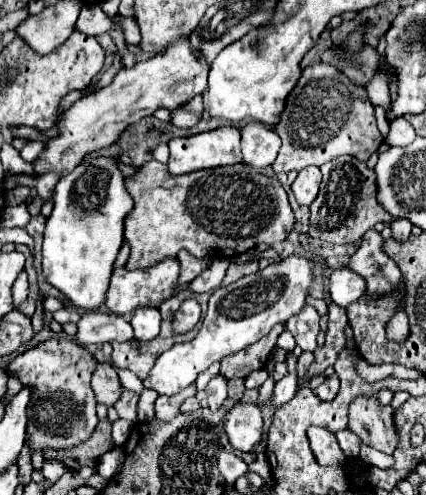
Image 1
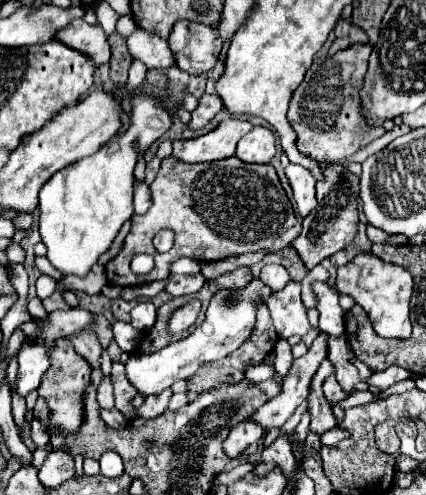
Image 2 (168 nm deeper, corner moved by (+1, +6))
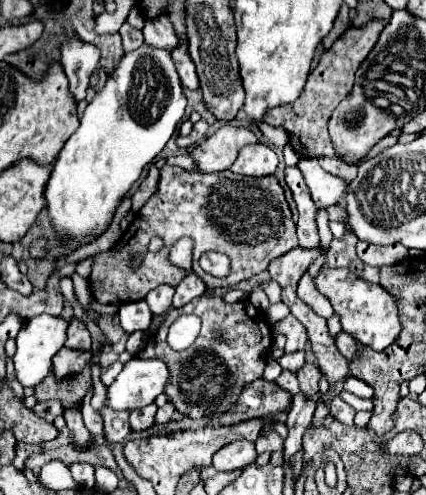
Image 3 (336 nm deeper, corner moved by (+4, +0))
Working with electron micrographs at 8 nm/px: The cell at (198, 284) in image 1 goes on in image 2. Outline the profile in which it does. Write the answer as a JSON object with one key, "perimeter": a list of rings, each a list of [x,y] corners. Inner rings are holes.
{"perimeter":[[[172,274],[170,280],[166,282],[164,290],[170,296],[186,296],[186,294],[196,294],[204,286],[206,278],[200,276],[184,276],[184,274]]]}

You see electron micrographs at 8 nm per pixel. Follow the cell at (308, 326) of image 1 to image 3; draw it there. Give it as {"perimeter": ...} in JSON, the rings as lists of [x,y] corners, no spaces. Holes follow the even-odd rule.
{"perimeter":[[[263,282],[261,286],[267,292],[267,298],[269,298],[271,304],[279,304],[281,302],[281,286],[277,286],[277,282]]]}

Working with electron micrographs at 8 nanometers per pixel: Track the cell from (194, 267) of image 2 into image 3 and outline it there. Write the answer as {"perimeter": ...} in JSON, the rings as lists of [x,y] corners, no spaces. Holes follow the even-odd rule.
{"perimeter":[[[187,270],[187,278],[177,286],[173,302],[191,302],[201,294],[205,294],[205,282],[201,282],[197,274],[193,274],[193,270]]]}

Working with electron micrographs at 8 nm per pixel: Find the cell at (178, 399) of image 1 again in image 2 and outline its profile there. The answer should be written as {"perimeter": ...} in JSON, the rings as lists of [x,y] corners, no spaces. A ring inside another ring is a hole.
{"perimeter":[[[170,388],[164,390],[164,392],[160,392],[160,394],[156,394],[156,396],[148,396],[144,400],[144,404],[138,408],[138,416],[150,420],[150,418],[156,418],[156,416],[164,414],[164,410],[168,408],[170,396],[172,396],[172,390]]]}

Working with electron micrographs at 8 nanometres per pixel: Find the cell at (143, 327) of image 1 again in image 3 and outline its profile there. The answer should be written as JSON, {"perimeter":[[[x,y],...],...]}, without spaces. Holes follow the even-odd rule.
{"perimeter":[[[145,300],[137,302],[125,302],[119,306],[119,318],[121,318],[121,328],[131,334],[137,330],[147,330],[151,326],[153,314],[147,306]]]}

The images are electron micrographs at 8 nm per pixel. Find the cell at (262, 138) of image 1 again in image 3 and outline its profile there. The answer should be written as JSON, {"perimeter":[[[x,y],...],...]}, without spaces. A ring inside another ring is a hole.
{"perimeter":[[[259,142],[243,146],[239,150],[235,164],[231,166],[233,172],[245,174],[245,176],[255,176],[255,178],[273,174],[275,168],[277,168],[277,154],[273,152],[273,148],[259,144]]]}

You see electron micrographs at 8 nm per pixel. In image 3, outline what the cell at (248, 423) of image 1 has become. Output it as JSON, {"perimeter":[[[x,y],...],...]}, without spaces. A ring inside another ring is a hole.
{"perimeter":[[[241,440],[241,442],[233,442],[229,446],[223,446],[213,456],[213,466],[219,472],[231,472],[231,470],[237,470],[237,468],[245,468],[247,464],[253,464],[255,458],[257,458],[255,442]]]}

